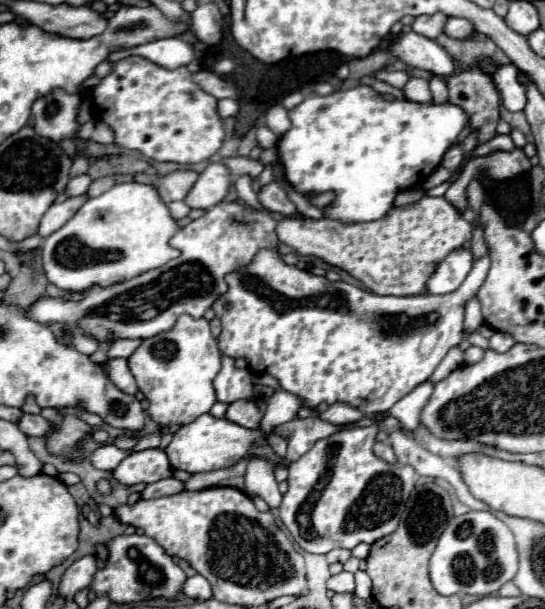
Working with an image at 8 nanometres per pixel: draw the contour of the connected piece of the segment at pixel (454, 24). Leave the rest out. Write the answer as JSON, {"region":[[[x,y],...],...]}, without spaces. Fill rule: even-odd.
{"region":[[[449,18],[447,24],[445,24],[445,34],[449,38],[467,38],[471,32],[473,32],[473,24],[469,24],[469,20],[461,20],[461,18]]]}

